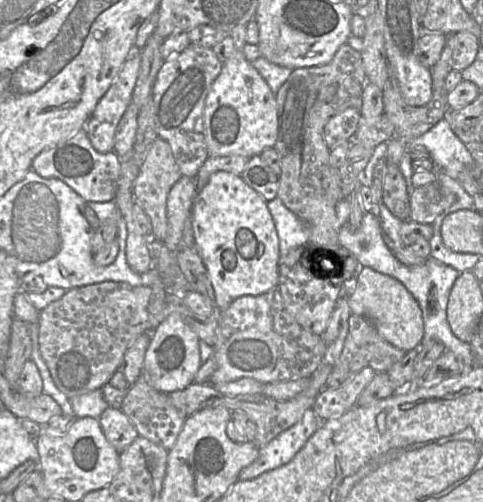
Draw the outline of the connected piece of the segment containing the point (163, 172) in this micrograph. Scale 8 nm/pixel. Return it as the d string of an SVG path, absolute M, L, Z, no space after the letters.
M157 138L148 149L143 165L132 186L134 203L149 217L157 240L163 240L167 233L167 198L173 185L182 177L172 149L167 141Z

